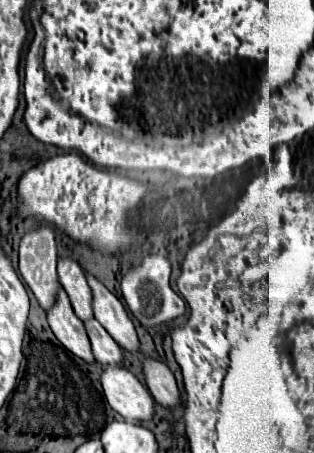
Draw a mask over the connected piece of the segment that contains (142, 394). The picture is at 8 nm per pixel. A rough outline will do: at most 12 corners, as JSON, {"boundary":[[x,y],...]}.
{"boundary":[[108,366],[100,382],[124,420],[152,418],[154,398],[130,370]]}

